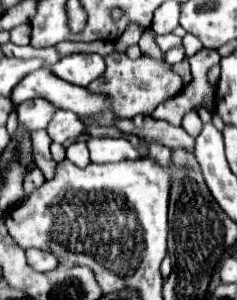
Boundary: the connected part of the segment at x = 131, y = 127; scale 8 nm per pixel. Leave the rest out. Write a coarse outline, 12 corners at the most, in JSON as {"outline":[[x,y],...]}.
{"outline":[[151,116],[117,120],[123,134],[147,146],[193,150],[195,140],[181,128]]}

